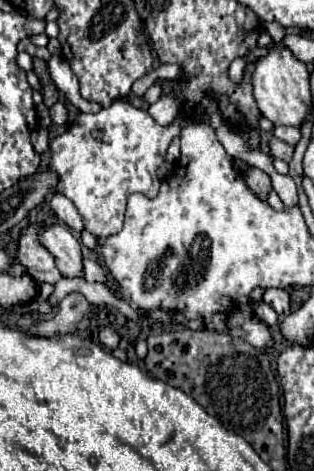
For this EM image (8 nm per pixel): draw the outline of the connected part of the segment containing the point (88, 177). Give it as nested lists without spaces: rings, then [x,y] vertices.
[[[114,102],[112,106],[100,110],[98,114],[78,114],[74,126],[70,126],[62,136],[52,140],[50,144],[50,166],[60,176],[56,192],[64,194],[78,208],[84,228],[96,238],[104,240],[122,228],[126,200],[130,194],[144,194],[154,198],[160,190],[160,180],[156,176],[156,168],[164,162],[168,144],[172,138],[180,134],[178,120],[168,126],[160,126],[146,110],[134,108],[130,102]]]

